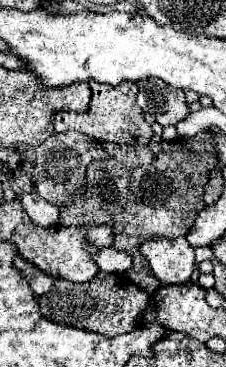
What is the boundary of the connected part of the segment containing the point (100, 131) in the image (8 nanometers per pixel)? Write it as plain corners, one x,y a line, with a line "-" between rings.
95,80
89,82
91,86
91,102
87,112
58,112
54,117
54,129
57,133
67,131
81,132
87,136
95,136
99,142
117,142
117,144
147,144
153,136
151,126
143,118
143,110
137,106
137,84
131,80
125,80
123,84
111,86
111,84
95,84

